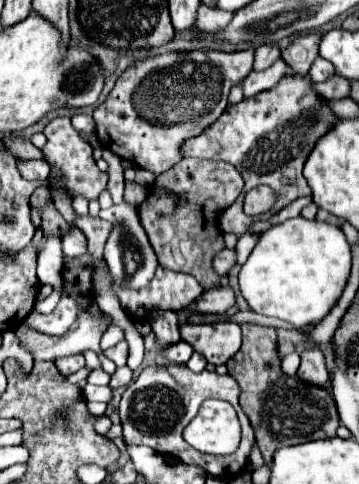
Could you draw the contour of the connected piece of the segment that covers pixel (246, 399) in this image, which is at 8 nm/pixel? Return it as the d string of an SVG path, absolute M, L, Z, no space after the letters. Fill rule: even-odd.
M242 324L242 346L226 362L226 366L228 374L238 382L242 390L240 406L250 418L250 424L256 432L256 444L266 464L272 464L272 454L280 446L292 446L336 436L340 416L330 388L312 386L304 382L298 374L288 376L282 372L278 356L278 336L274 328Z

